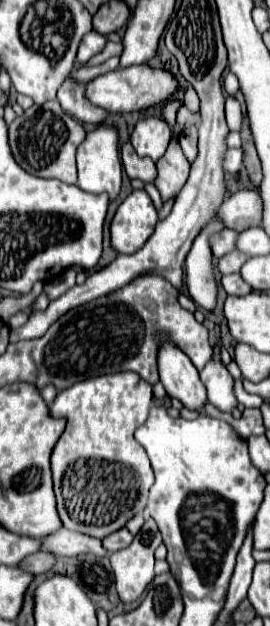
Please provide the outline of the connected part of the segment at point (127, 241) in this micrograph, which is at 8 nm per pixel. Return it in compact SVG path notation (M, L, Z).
M133 191L117 209L111 221L111 247L131 255L145 245L157 225L157 211L145 191Z

